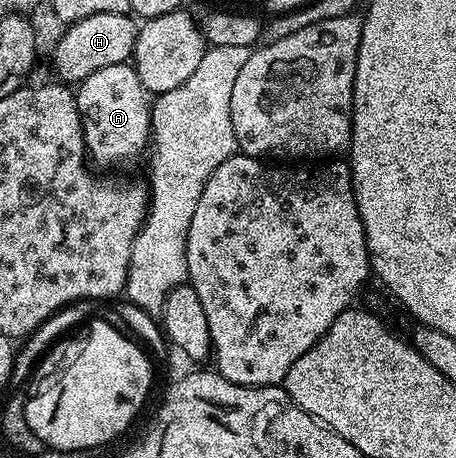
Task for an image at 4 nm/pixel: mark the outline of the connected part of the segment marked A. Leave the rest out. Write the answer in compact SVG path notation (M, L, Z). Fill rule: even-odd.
M131 63L102 66L75 89L76 105L82 122L84 151L97 169L112 168L132 160L147 149L152 135L150 94L142 86ZM100 167L100 168L99 168Z

